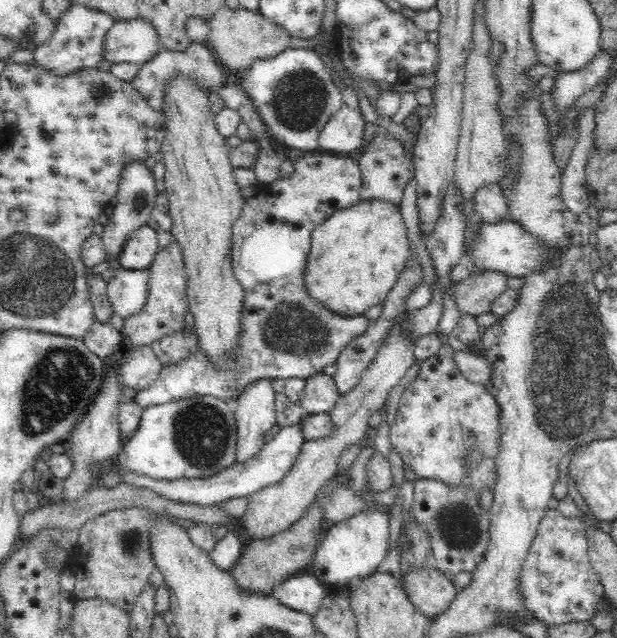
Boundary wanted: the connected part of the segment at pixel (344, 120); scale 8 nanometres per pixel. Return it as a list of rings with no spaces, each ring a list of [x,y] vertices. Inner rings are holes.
[[[343,103],[341,109],[338,109],[327,120],[327,123],[321,129],[318,137],[318,147],[323,151],[333,151],[333,153],[353,153],[363,149],[366,143],[363,140],[365,137],[365,118],[361,112],[349,108]]]

